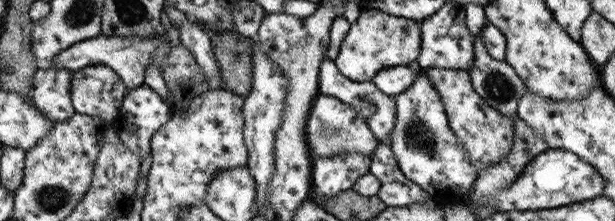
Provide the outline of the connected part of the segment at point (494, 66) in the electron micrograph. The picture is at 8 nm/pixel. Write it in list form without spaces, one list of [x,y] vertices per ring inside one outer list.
[[[480,31],[473,39],[475,60],[469,70],[473,88],[496,111],[505,116],[516,114],[526,85],[508,62],[490,57],[482,35]]]

